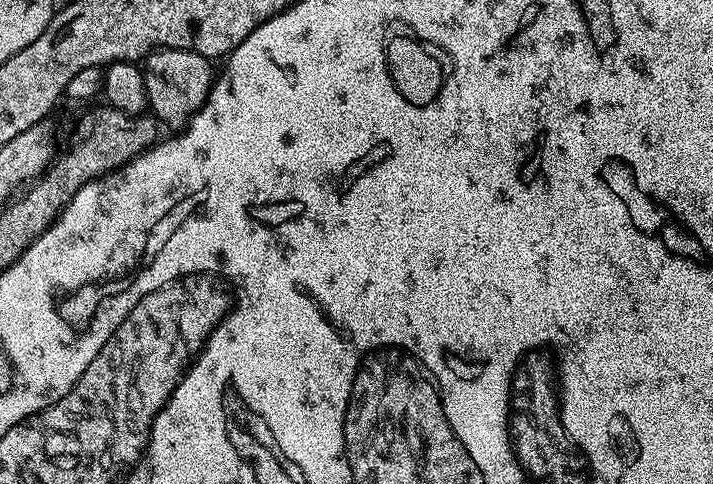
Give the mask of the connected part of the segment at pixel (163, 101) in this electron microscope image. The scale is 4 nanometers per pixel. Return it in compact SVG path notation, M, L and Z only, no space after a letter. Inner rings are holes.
M159 47L144 57L142 67L148 108L161 125L169 124L172 130L183 128L207 100L214 79L214 71L208 64L211 64L209 57L177 48Z

